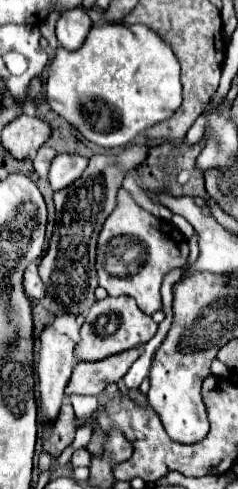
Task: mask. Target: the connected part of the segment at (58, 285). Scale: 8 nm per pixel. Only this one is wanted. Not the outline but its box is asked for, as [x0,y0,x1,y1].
[38,145,146,317]

